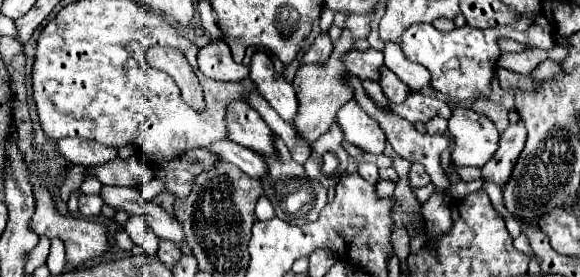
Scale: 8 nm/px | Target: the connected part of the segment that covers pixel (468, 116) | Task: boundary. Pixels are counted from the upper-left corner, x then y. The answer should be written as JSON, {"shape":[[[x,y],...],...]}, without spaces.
{"shape":[[[456,105],[448,121],[448,131],[456,145],[450,155],[456,167],[484,167],[498,149],[500,135],[494,123],[472,109]]]}

